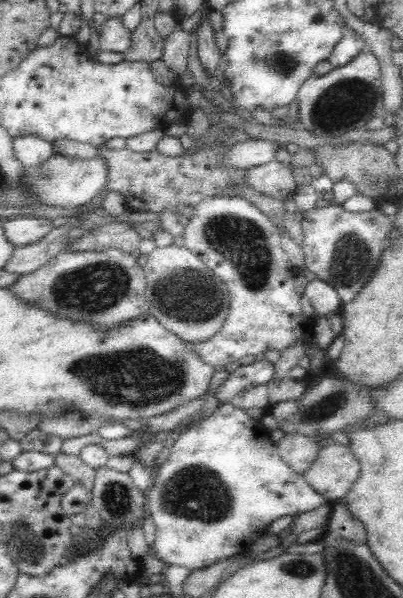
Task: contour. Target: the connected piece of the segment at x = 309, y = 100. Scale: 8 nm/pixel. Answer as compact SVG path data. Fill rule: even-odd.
M365 49L349 63L303 82L296 97L299 128L326 139L353 129L366 129L370 119L384 113L383 94L379 60Z

